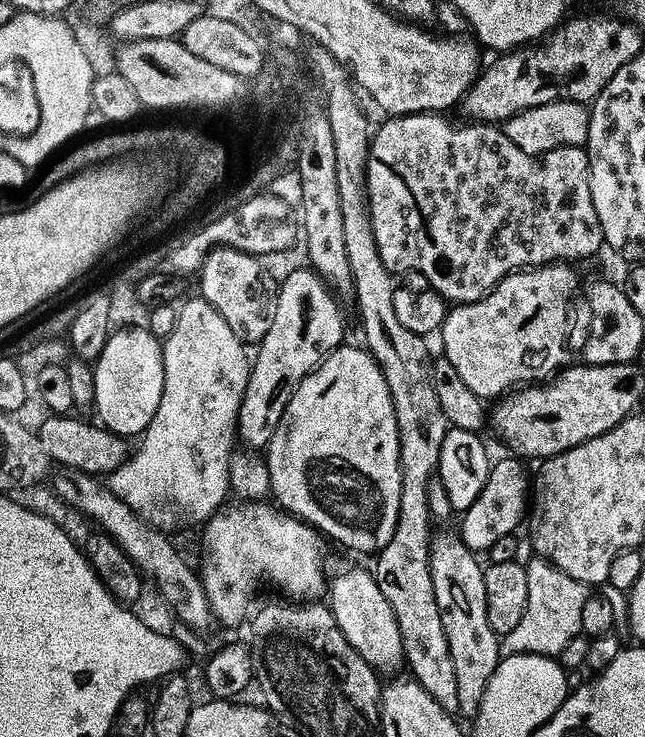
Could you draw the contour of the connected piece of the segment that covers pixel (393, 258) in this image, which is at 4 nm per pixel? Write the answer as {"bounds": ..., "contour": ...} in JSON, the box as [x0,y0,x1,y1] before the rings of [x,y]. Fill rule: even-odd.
{"bounds":[364,111,604,305],"contour":[[[409,111],[385,119],[380,129],[375,129],[368,145],[368,163],[364,167],[364,183],[368,190],[368,209],[374,226],[374,242],[386,270],[399,274],[406,270],[418,270],[429,279],[429,288],[453,305],[469,304],[480,300],[502,278],[526,268],[540,268],[544,264],[577,262],[595,254],[604,244],[602,226],[598,222],[598,210],[594,210],[594,198],[590,198],[590,174],[588,154],[583,147],[558,147],[538,156],[520,150],[507,137],[503,127],[492,124],[455,124],[444,114]]]}

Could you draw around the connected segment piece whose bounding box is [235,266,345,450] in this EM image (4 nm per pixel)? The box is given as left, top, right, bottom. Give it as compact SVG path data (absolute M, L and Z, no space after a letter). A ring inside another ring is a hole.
M311 267L294 269L279 281L280 293L275 293L274 307L270 312L268 329L264 337L258 341L260 348L254 352L254 359L250 364L248 381L244 397L240 403L240 412L236 415L236 431L245 449L264 450L267 449L270 438L274 438L274 430L278 430L278 422L282 422L282 414L290 402L296 387L319 366L327 356L341 347L344 340L344 312L340 309L341 301L335 292L325 284Z

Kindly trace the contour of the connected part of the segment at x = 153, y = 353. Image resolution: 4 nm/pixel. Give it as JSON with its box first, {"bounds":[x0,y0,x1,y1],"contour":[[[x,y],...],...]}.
{"bounds":[94,327,164,438],"contour":[[[121,327],[109,335],[102,354],[94,361],[94,371],[96,373],[96,377],[94,378],[94,394],[96,395],[94,412],[95,415],[100,415],[100,419],[98,419],[99,423],[103,425],[104,428],[123,438],[131,438],[130,436],[133,436],[133,438],[139,437],[148,429],[149,422],[154,418],[154,410],[158,410],[158,402],[162,402],[162,390],[164,389],[164,350],[161,341],[147,328]]]}

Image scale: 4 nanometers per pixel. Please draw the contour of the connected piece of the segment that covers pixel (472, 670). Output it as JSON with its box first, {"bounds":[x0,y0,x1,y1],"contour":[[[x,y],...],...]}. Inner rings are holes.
{"bounds":[430,538,500,718],"contour":[[[440,538],[430,546],[430,578],[434,582],[434,598],[438,602],[442,628],[447,638],[455,675],[455,711],[467,718],[475,717],[500,659],[499,637],[486,618],[486,582],[484,568],[476,561],[477,553],[461,542],[452,544]]]}

